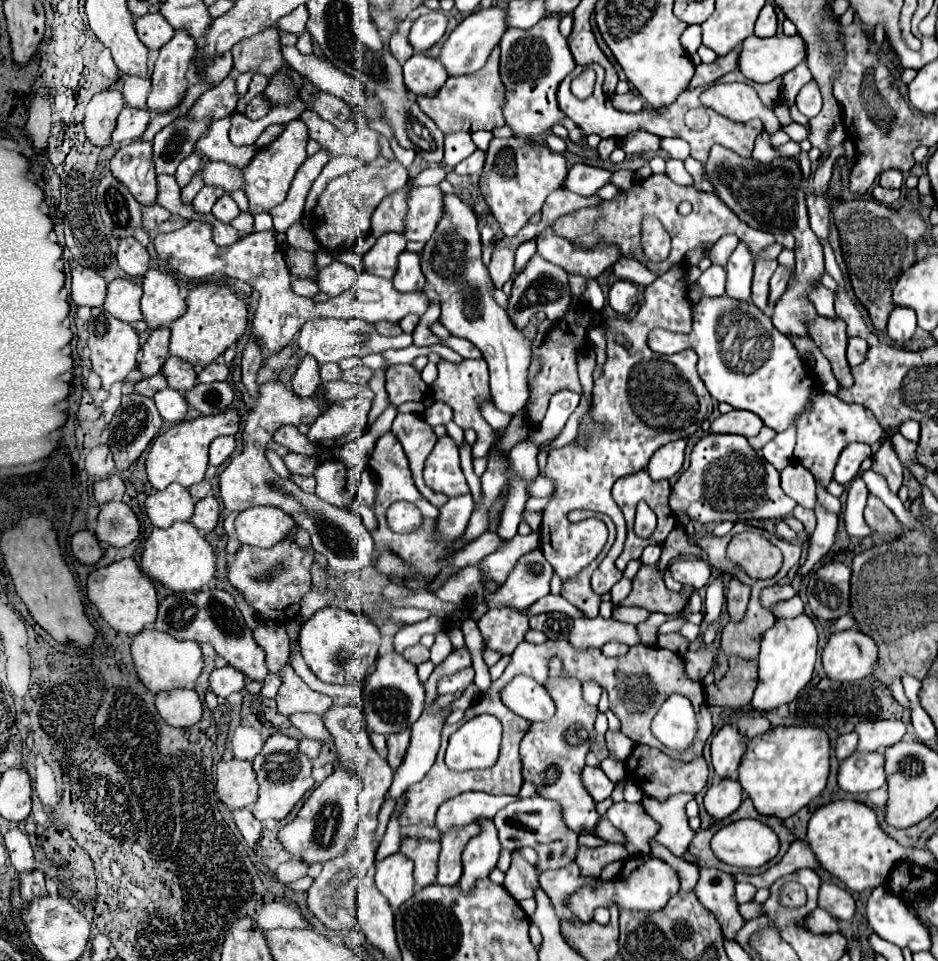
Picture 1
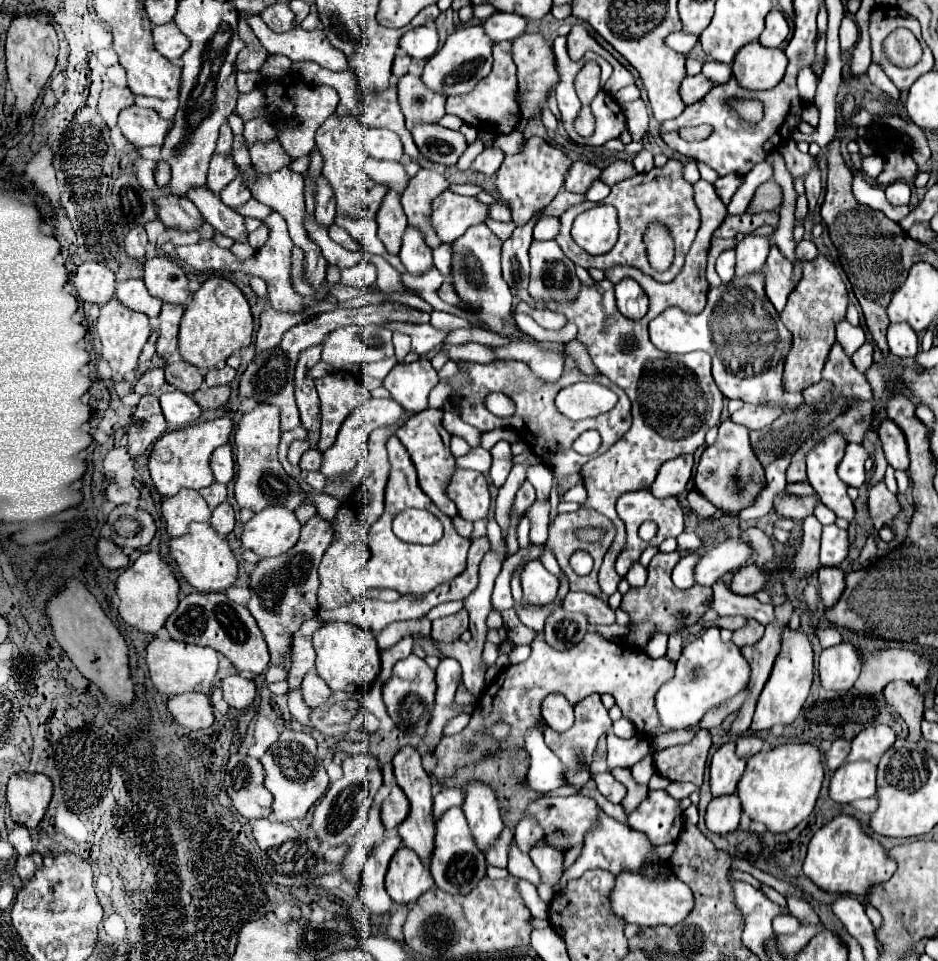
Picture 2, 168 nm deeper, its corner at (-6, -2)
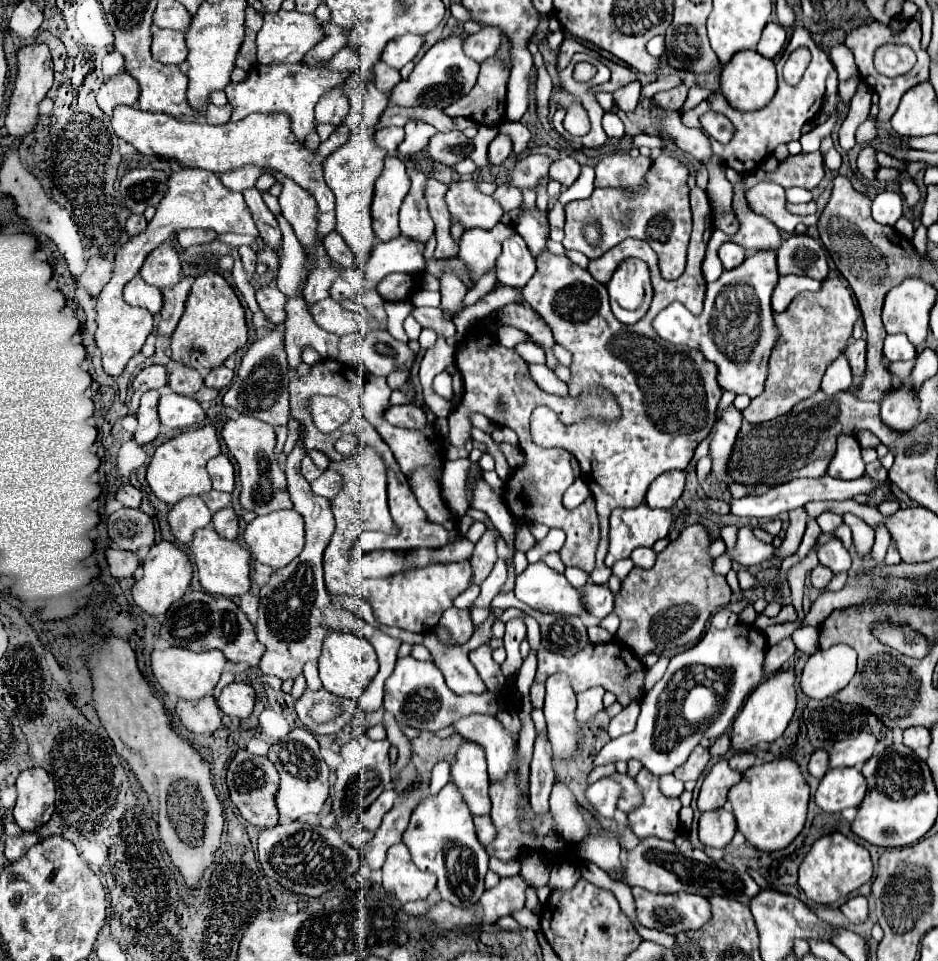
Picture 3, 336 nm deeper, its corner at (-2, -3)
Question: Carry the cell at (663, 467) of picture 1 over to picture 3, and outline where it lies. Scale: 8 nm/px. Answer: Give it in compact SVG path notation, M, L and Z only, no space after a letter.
M669 471L659 475L649 491L645 503L651 509L671 509L685 489L685 471Z

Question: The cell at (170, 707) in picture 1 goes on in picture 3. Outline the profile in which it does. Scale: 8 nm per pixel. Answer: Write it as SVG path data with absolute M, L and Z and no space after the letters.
M213 695L197 701L179 701L177 715L193 733L211 733L221 725L221 709Z

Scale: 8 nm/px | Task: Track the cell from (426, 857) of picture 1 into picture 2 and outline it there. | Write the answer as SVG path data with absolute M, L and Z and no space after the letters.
M403 746L393 756L393 770L397 784L403 788L403 792L409 796L411 812L409 818L397 826L397 834L403 840L403 846L417 852L421 862L429 868L429 858L433 854L433 834L435 834L435 820L433 820L433 796L431 796L431 782L427 772L421 766L421 752L415 746Z

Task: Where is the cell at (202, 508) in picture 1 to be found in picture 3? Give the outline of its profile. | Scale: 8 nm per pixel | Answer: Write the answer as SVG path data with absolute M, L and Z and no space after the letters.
M225 507L213 515L213 529L225 539L237 539L239 535L239 517L231 507Z

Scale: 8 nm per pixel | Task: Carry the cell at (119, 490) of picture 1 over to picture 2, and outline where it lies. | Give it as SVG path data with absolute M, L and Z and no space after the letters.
M111 482L105 490L105 496L113 504L135 504L139 498L139 492L135 486L119 486L119 484Z

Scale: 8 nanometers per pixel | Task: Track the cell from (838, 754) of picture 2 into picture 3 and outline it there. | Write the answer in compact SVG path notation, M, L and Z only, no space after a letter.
M815 751L811 755L811 761L807 765L807 771L809 775L813 775L815 779L821 779L825 773L827 773L827 765L829 765L829 755L827 751Z

